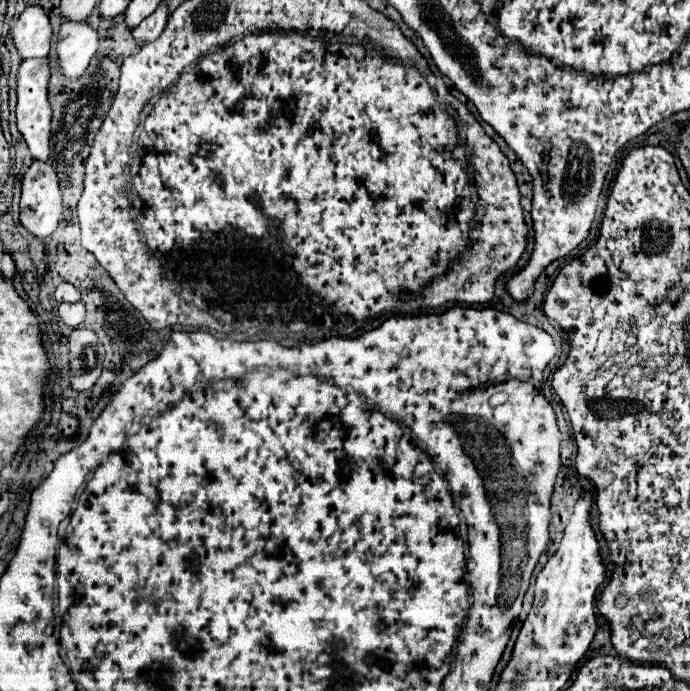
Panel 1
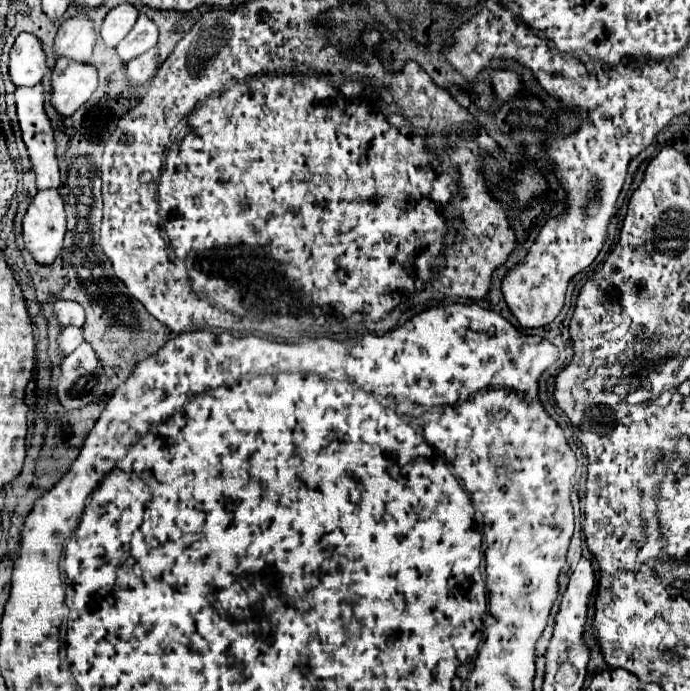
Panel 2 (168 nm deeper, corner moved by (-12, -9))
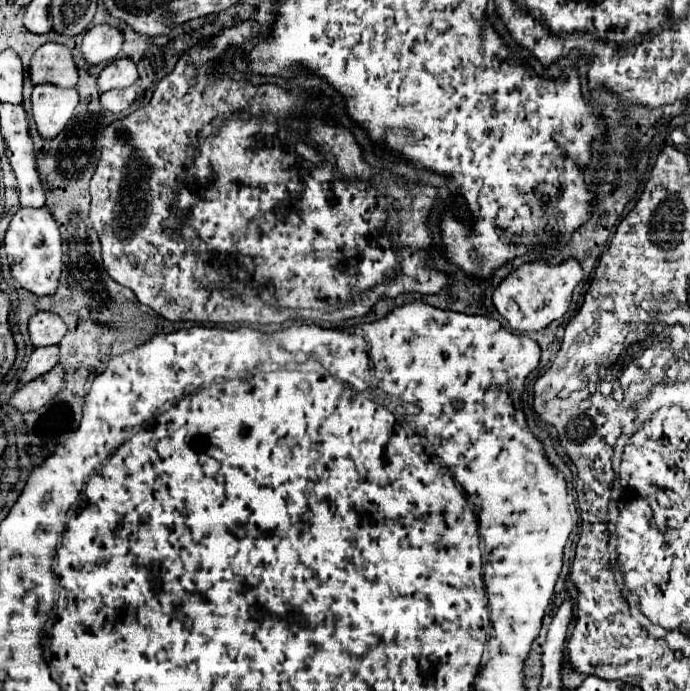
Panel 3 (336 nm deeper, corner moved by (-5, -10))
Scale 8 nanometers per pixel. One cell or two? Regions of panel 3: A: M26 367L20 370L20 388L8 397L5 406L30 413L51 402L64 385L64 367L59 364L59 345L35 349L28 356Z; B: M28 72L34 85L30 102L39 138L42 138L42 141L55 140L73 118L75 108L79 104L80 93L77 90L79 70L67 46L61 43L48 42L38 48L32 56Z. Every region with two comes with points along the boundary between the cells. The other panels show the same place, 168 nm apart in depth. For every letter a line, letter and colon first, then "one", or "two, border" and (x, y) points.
A: two, border (58, 364), (44, 375), (20, 387)
B: two, border (34, 86), (37, 84), (53, 84), (60, 88), (76, 87)

